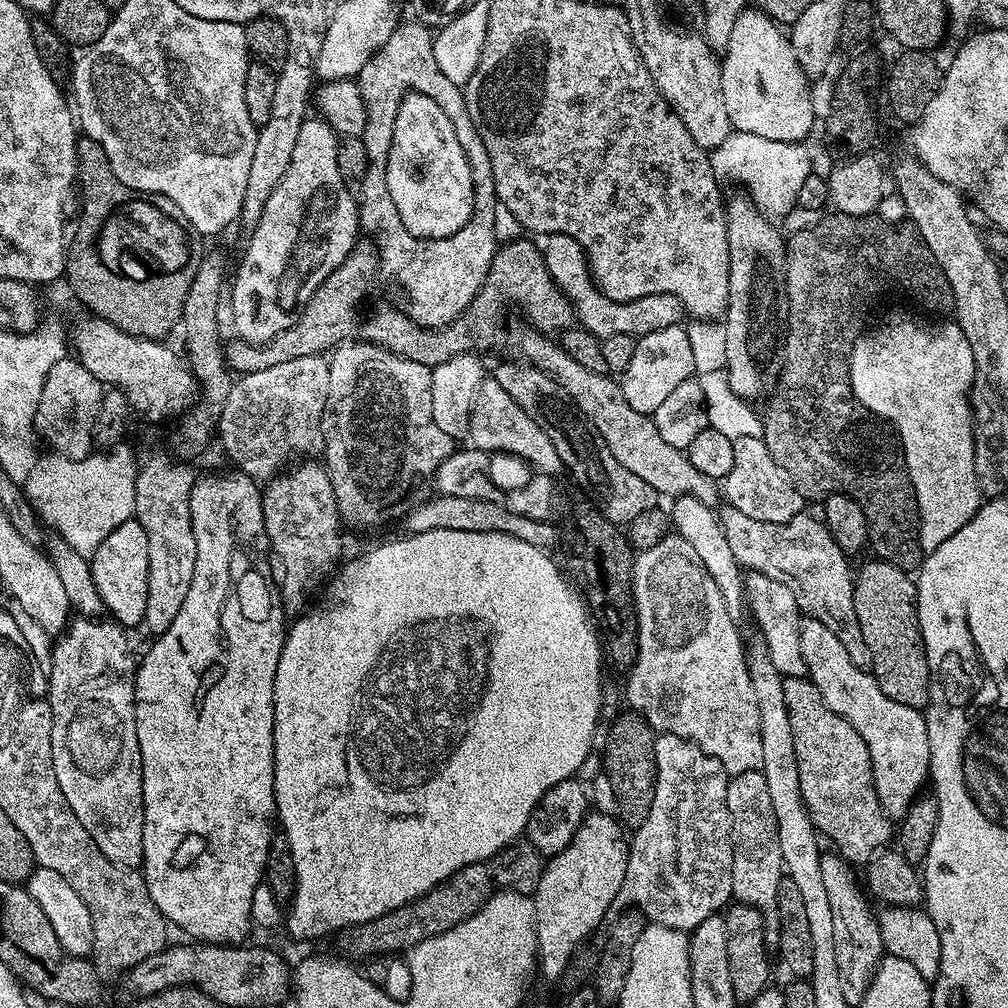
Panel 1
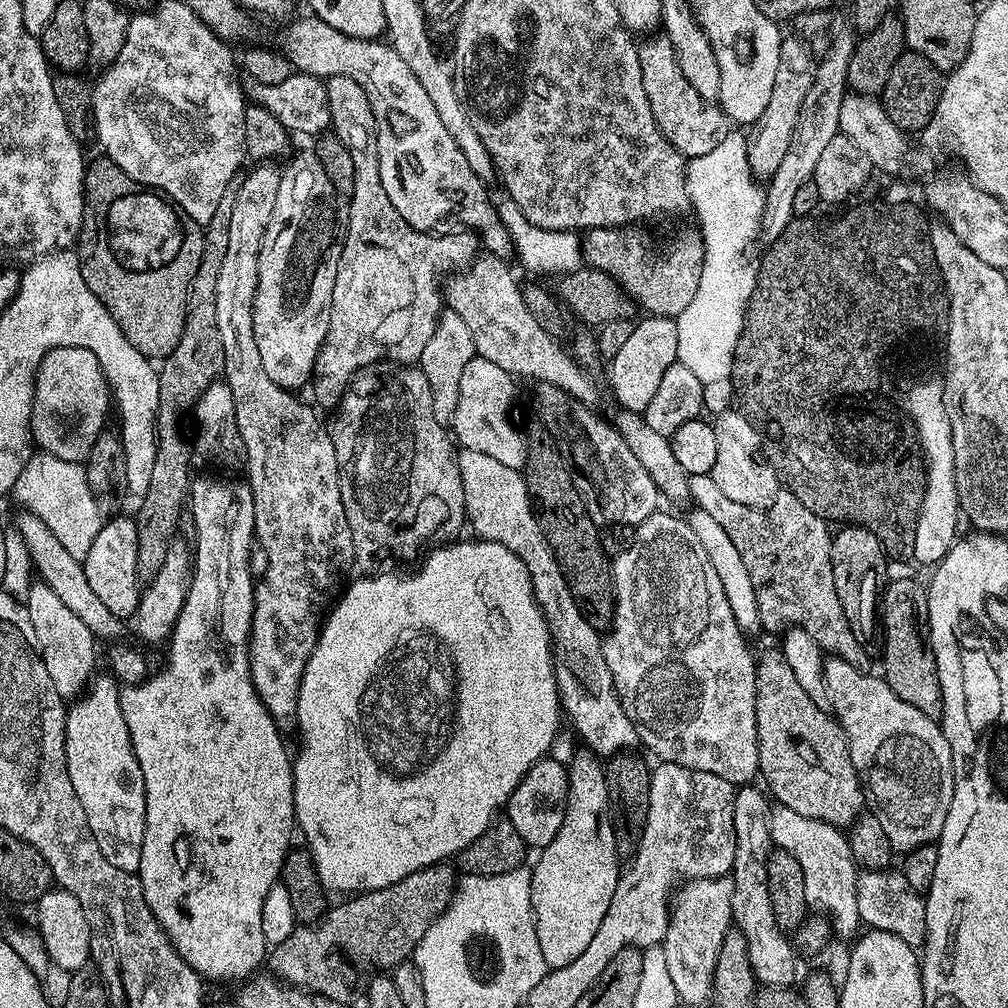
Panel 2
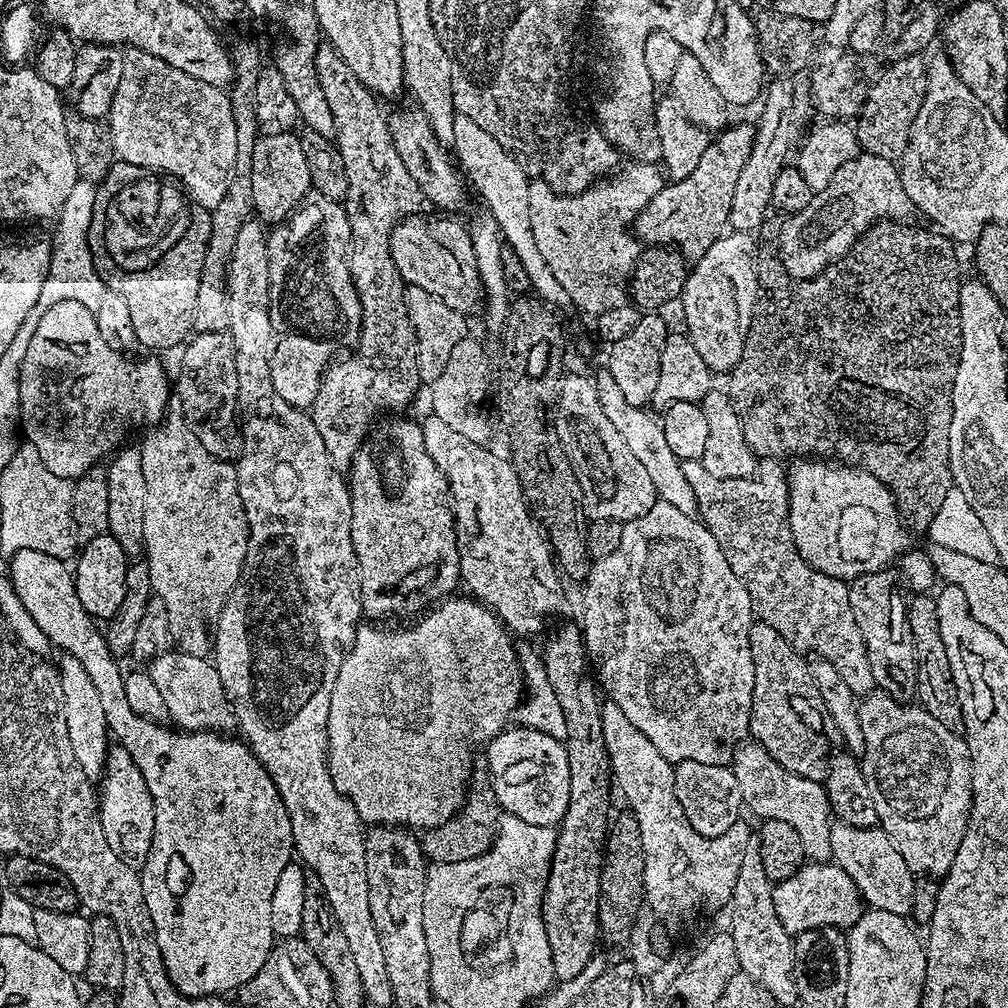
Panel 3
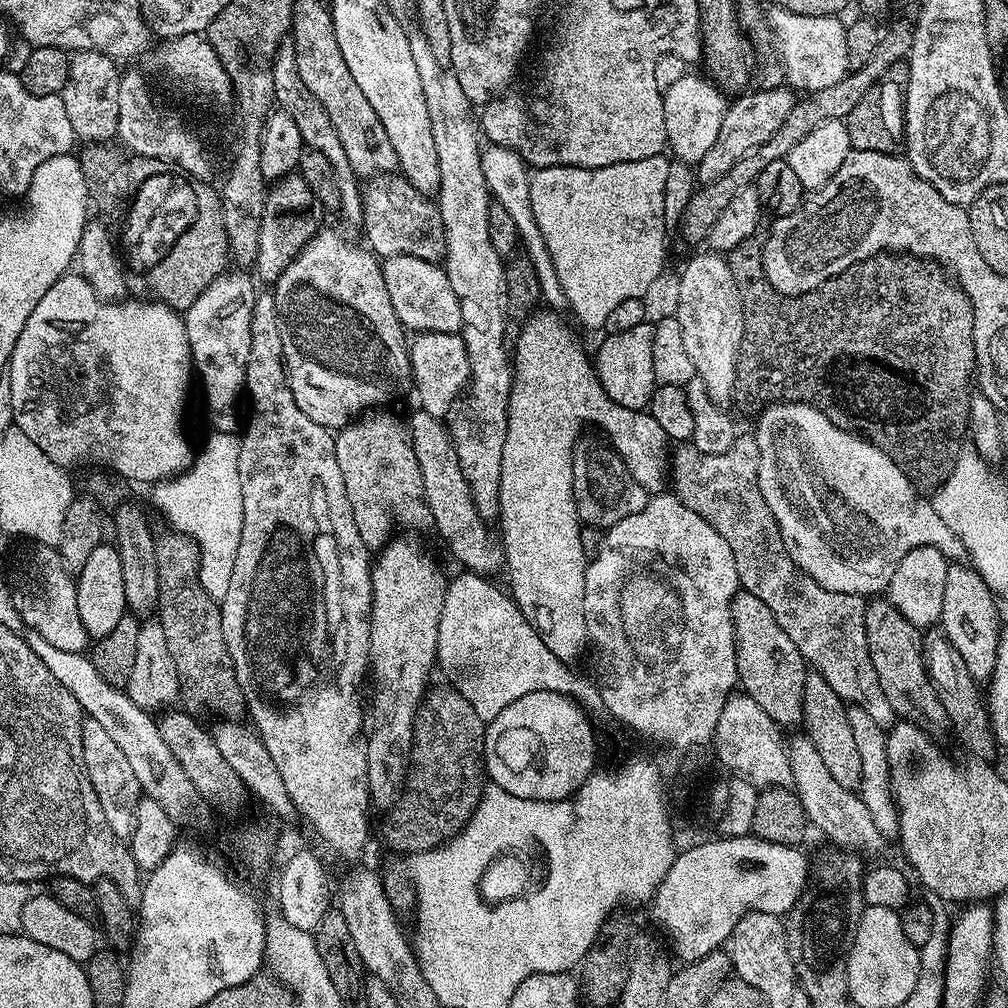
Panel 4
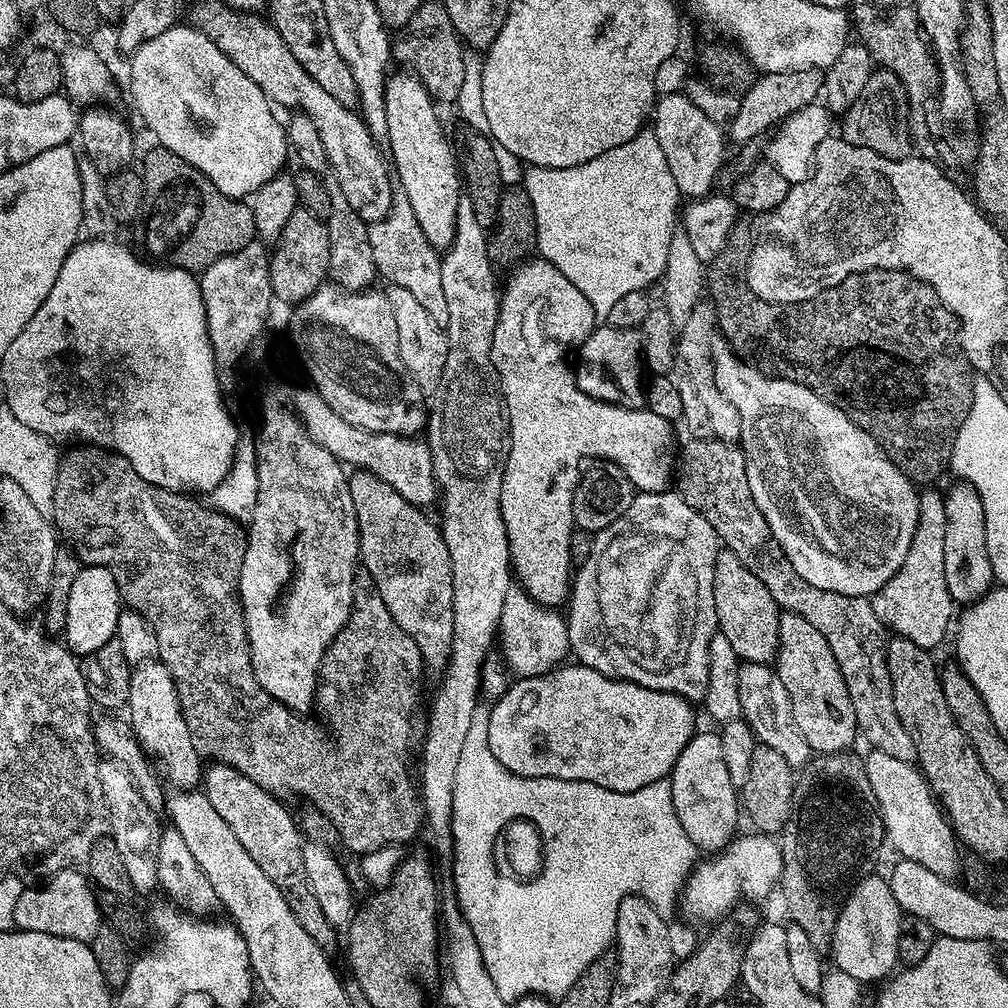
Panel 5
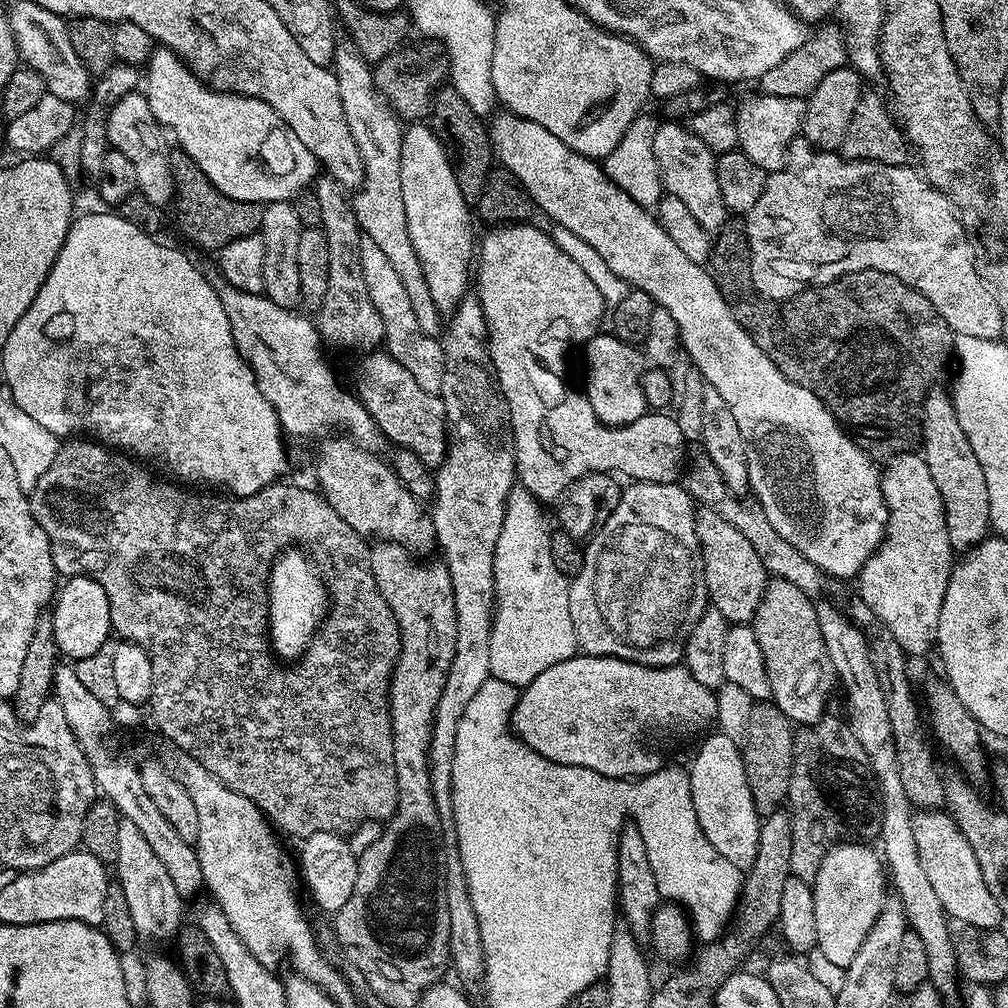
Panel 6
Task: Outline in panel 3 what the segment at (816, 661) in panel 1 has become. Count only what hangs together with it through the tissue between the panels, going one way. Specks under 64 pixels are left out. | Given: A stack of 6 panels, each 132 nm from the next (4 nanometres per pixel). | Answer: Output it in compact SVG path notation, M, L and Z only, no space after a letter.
M876 690L859 701L864 750L859 757L866 786L870 786L870 799L878 810L878 824L894 842L894 850L902 854L906 866L913 874L942 878L954 863L954 854L968 828L968 811L972 805L972 771L968 757L968 744L963 735L946 730L938 718L928 711Z

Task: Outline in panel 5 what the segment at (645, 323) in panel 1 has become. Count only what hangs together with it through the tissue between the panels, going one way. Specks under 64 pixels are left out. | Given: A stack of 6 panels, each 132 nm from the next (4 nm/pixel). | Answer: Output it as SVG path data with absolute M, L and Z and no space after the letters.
M803 68L802 70L794 70L793 72L765 72L757 75L754 86L750 86L750 90L746 90L744 95L740 97L738 114L732 119L730 125L731 139L733 136L736 139L735 143L742 145L748 140L763 137L763 132L765 134L771 133L790 114L794 114L806 106L817 103L821 99L823 87L824 72L819 68Z

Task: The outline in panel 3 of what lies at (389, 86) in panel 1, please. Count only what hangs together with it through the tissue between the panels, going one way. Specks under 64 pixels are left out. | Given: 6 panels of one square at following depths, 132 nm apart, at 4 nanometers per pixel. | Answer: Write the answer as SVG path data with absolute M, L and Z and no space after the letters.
M317 47L314 70L318 74L318 86L322 86L322 94L326 94L330 114L334 114L336 148L342 154L342 166L346 166L348 189L342 203L348 215L352 235L348 269L360 299L360 339L352 350L356 352L350 353L345 360L337 359L324 369L324 376L310 405L310 417L314 430L318 430L322 442L326 442L326 454L330 454L330 462L344 474L351 469L354 454L367 440L369 432L374 427L374 421L381 415L380 408L404 408L422 387L416 357L416 335L404 301L406 285L398 274L394 258L390 254L390 234L394 226L404 217L413 215L414 185L392 141L388 129L388 116L376 105L378 100L374 93L357 78L354 70L350 70L350 66L346 66L344 59L331 47Z

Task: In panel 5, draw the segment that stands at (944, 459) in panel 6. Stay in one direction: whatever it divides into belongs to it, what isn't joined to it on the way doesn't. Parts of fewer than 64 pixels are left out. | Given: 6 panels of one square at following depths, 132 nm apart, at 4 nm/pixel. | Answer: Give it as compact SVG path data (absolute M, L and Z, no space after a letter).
M956 482L949 492L943 493L946 506L946 586L957 605L967 606L980 600L993 587L994 577L990 566L990 554L986 554L986 518L982 510L982 500L967 482Z

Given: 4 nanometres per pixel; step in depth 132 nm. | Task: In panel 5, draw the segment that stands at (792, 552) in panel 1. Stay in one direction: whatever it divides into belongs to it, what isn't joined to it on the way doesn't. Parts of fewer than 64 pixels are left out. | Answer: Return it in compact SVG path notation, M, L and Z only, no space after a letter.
M715 438L689 439L687 443L678 452L678 471L674 476L678 495L691 508L698 510L698 514L702 514L710 526L714 526L717 541L727 551L738 554L738 562L742 562L742 566L746 566L754 578L762 578L762 586L770 590L770 598L774 598L781 610L806 618L814 630L824 635L842 670L846 690L850 690L856 726L863 739L865 736L875 751L902 758L902 762L907 764L913 763L916 758L914 742L910 734L906 734L906 726L902 726L894 710L890 670L886 662L886 629L878 614L874 614L871 599L818 590L818 586L810 586L810 582L806 582L802 574L790 566L790 558L786 558L766 518L762 518L762 510L758 510L754 494L750 494L744 452L739 446Z

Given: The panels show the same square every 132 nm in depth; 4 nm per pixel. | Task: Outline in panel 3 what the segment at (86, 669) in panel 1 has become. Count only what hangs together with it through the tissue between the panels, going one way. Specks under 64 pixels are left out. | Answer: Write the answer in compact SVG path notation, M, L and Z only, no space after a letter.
M112 746L108 749L104 774L98 784L98 803L102 834L106 834L110 850L114 850L126 866L140 869L146 862L146 854L150 854L150 842L154 842L154 802L146 778L142 778L142 770L134 766L134 758L130 758L125 748Z

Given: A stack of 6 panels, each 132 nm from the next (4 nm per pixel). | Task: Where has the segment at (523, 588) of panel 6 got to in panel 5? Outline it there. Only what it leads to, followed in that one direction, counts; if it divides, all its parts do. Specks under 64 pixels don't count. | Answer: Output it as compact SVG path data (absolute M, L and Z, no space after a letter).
M514 586L506 594L506 602L502 606L498 642L504 646L502 660L513 677L540 676L552 671L565 659L564 655L569 655L568 621L559 611L531 600L523 588Z

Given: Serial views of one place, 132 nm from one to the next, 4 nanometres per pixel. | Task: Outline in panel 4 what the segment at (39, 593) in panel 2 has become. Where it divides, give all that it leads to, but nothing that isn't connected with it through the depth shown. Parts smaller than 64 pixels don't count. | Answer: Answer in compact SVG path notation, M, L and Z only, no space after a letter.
M85 719L82 726L82 746L84 747L84 765L88 771L90 782L94 786L94 794L98 794L98 802L102 802L102 814L106 814L106 822L110 822L110 830L118 834L125 842L131 841L132 831L136 825L136 807L142 798L138 778L134 778L134 769L122 755L122 750L111 740L110 734L98 722Z

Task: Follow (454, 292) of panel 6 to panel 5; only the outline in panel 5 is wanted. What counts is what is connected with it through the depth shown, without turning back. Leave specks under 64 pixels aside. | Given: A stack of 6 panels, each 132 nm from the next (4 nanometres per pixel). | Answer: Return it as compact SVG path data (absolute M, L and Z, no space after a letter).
M400 70L389 75L384 82L384 97L386 98L386 130L388 131L387 147L392 148L390 164L398 181L399 191L410 202L410 210L414 210L414 218L418 218L418 226L426 238L438 250L447 250L452 245L458 222L458 206L462 199L462 177L458 167L458 156L454 144L448 141L444 128L440 125L440 116L436 113L437 105L432 95L422 86L420 80Z

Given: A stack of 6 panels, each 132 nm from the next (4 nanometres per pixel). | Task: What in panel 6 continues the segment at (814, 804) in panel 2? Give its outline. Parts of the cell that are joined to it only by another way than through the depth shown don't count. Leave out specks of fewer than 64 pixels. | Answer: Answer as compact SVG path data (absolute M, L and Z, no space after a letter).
M701 507L697 511L696 529L711 607L716 608L729 625L751 625L762 602L764 587L770 579L767 570L762 566L762 558L758 558L754 546L750 546L750 538L746 538L742 530L726 522L726 518L722 518L722 514L712 508Z

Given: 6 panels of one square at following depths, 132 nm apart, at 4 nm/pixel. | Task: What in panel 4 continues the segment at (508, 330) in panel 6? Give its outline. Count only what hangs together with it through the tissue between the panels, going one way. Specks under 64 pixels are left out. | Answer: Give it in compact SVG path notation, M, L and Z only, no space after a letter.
M537 310L519 325L520 337L516 340L516 348L514 344L514 359L511 361L512 366L512 389L510 390L510 398L508 399L508 425L506 426L506 446L502 446L502 474L500 475L500 514L498 517L498 525L500 524L500 532L498 528L498 536L502 541L504 550L504 563L506 565L506 573L508 572L508 584L510 595L514 603L517 604L518 610L522 612L526 620L530 622L530 626L538 632L546 647L552 654L556 655L562 662L571 665L574 660L578 659L583 652L589 647L588 631L586 630L586 614L584 613L584 599L586 598L586 570L588 569L589 557L586 555L582 546L582 538L578 534L578 520L575 515L556 516L556 500L572 499L572 452L576 448L576 441L581 439L584 424L593 424L596 428L601 428L605 432L603 435L607 437L613 448L620 453L623 460L627 460L628 467L632 470L634 482L638 482L638 486L642 486L645 492L656 494L661 491L660 488L670 476L670 441L666 430L662 430L662 426L658 426L658 422L654 422L651 411L637 410L635 408L627 408L626 406L618 406L618 402L614 402L606 394L606 390L600 385L600 379L596 376L596 371L592 367L590 356L580 349L580 344L576 341L574 333L568 329L568 324L563 320L561 313L556 310Z

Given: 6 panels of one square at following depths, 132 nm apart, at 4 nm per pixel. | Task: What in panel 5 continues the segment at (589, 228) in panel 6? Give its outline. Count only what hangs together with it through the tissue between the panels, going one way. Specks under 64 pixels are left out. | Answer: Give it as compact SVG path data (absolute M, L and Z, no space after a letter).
M717 347L714 352L716 385L726 398L726 402L730 402L734 406L734 410L738 410L738 418L742 418L738 446L744 452L744 465L746 466L746 478L750 482L750 494L754 494L754 502L758 506L758 510L762 510L762 518L766 518L766 522L770 526L774 538L782 546L786 558L790 558L790 566L794 566L794 570L798 570L798 574L802 574L802 578L806 582L810 582L810 586L818 586L818 590L830 590L834 594L846 594L847 596L867 596L869 598L875 596L878 590L882 590L882 586L886 586L886 582L890 582L890 578L894 578L894 574L906 558L906 550L910 550L910 542L914 538L914 530L918 526L920 517L920 492L917 485L913 484L906 474L902 474L902 470L898 470L898 466L894 466L892 459L880 449L878 442L874 442L874 438L870 438L870 434L866 434L866 430L858 427L845 412L838 410L838 406L826 402L818 394L814 394L814 390L810 390L798 382L782 380L779 376L773 376L767 371L761 370L755 363L737 355L731 347L723 347Z

